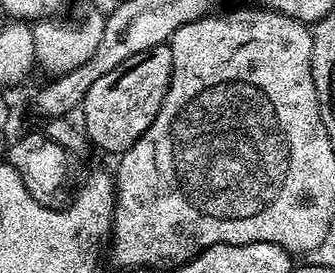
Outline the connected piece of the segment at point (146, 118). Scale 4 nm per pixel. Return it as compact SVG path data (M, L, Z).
M157 43L152 49L144 49L144 53L136 53L136 57L120 61L116 69L111 69L109 73L104 73L104 77L92 81L92 89L88 89L80 108L80 123L89 142L102 151L121 153L128 150L144 134L148 125L156 121L156 113L160 113L160 105L164 105L164 97L170 88L171 77L172 49L166 43Z

